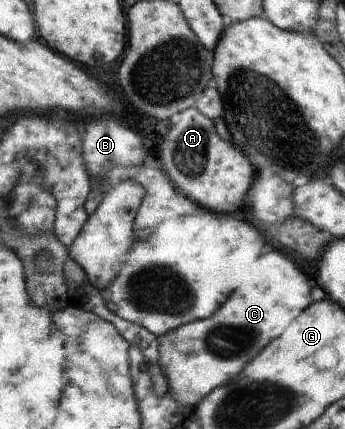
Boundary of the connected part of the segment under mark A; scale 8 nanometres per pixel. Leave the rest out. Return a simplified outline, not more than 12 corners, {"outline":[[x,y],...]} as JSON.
{"outline":[[196,108],[166,135],[162,171],[200,209],[234,212],[248,158]]}

